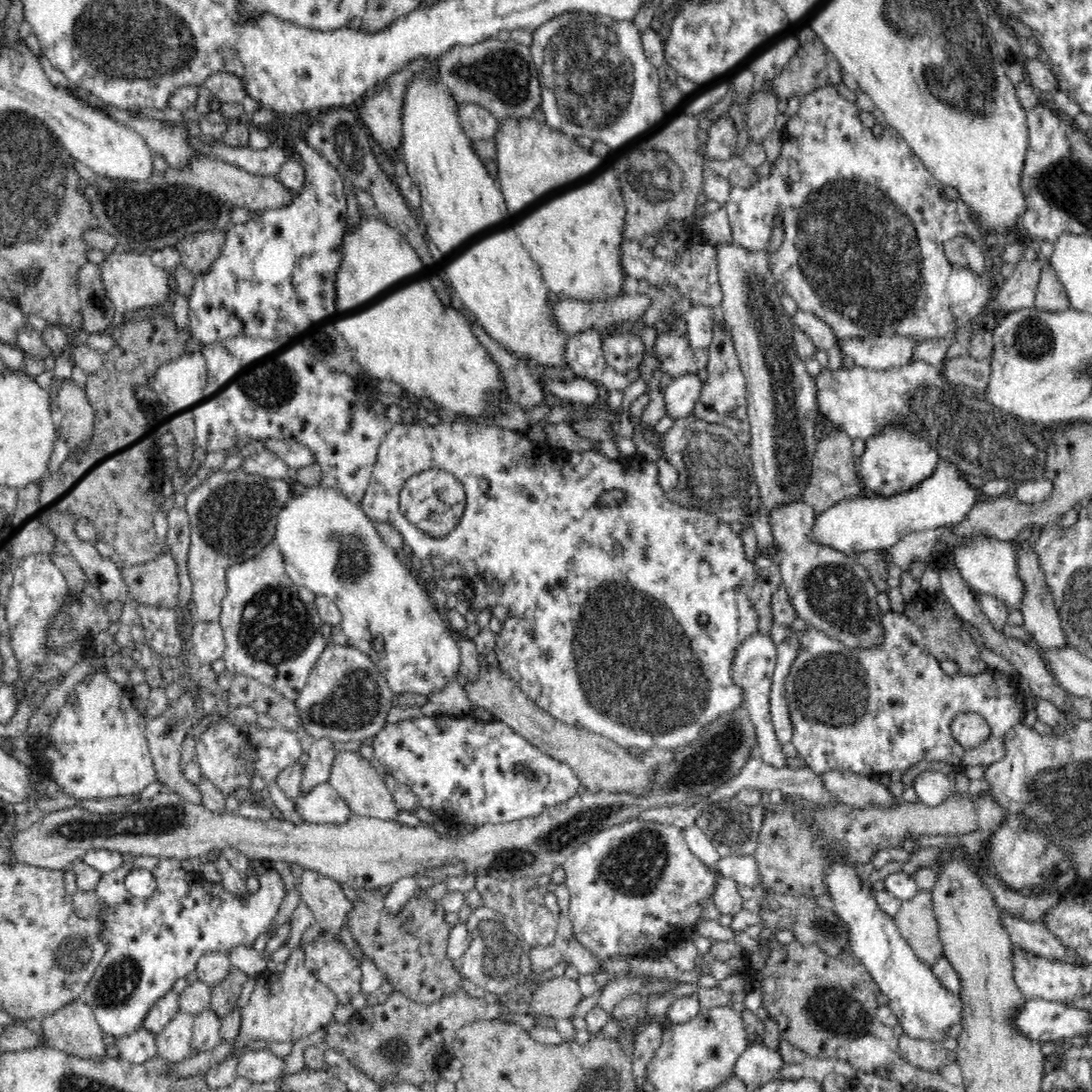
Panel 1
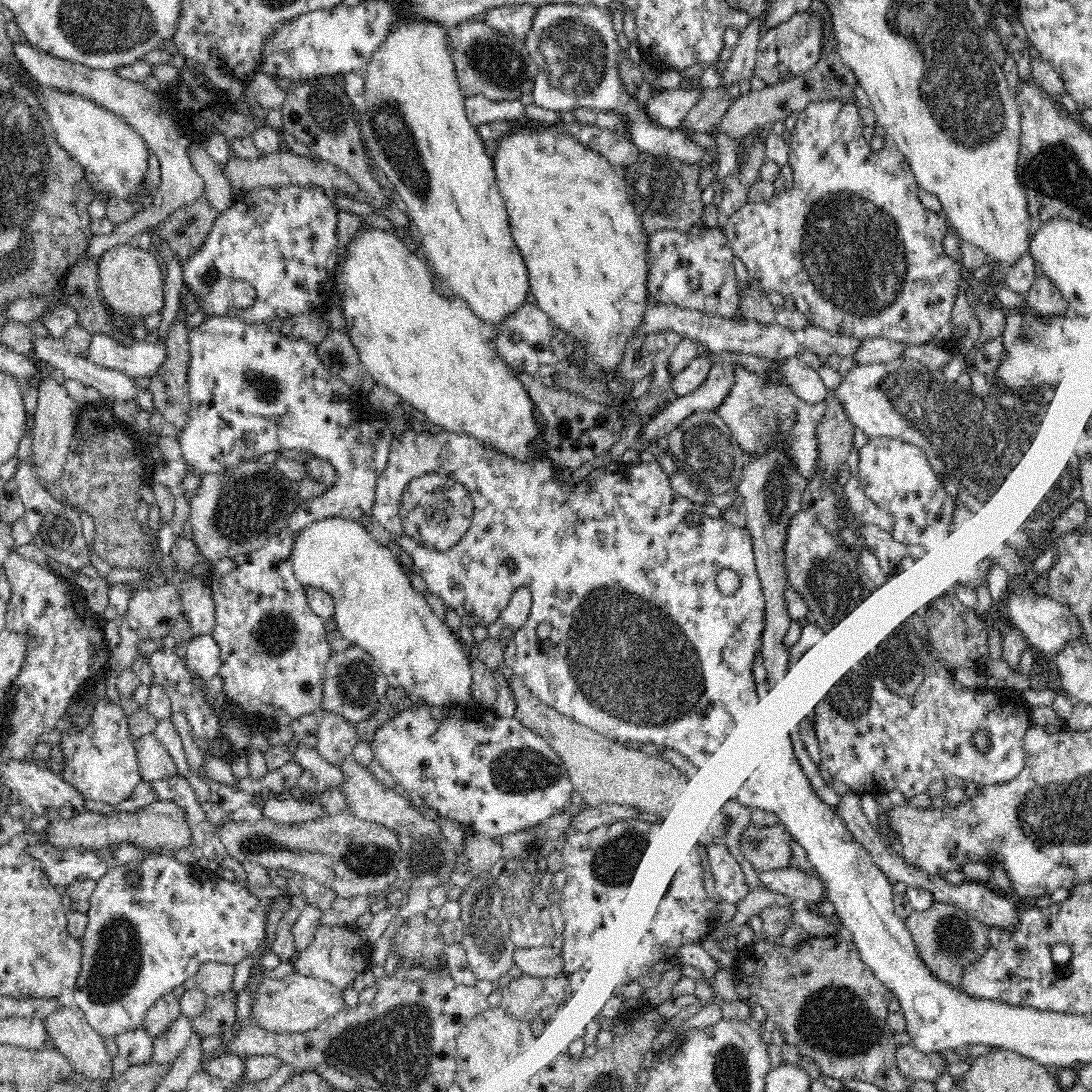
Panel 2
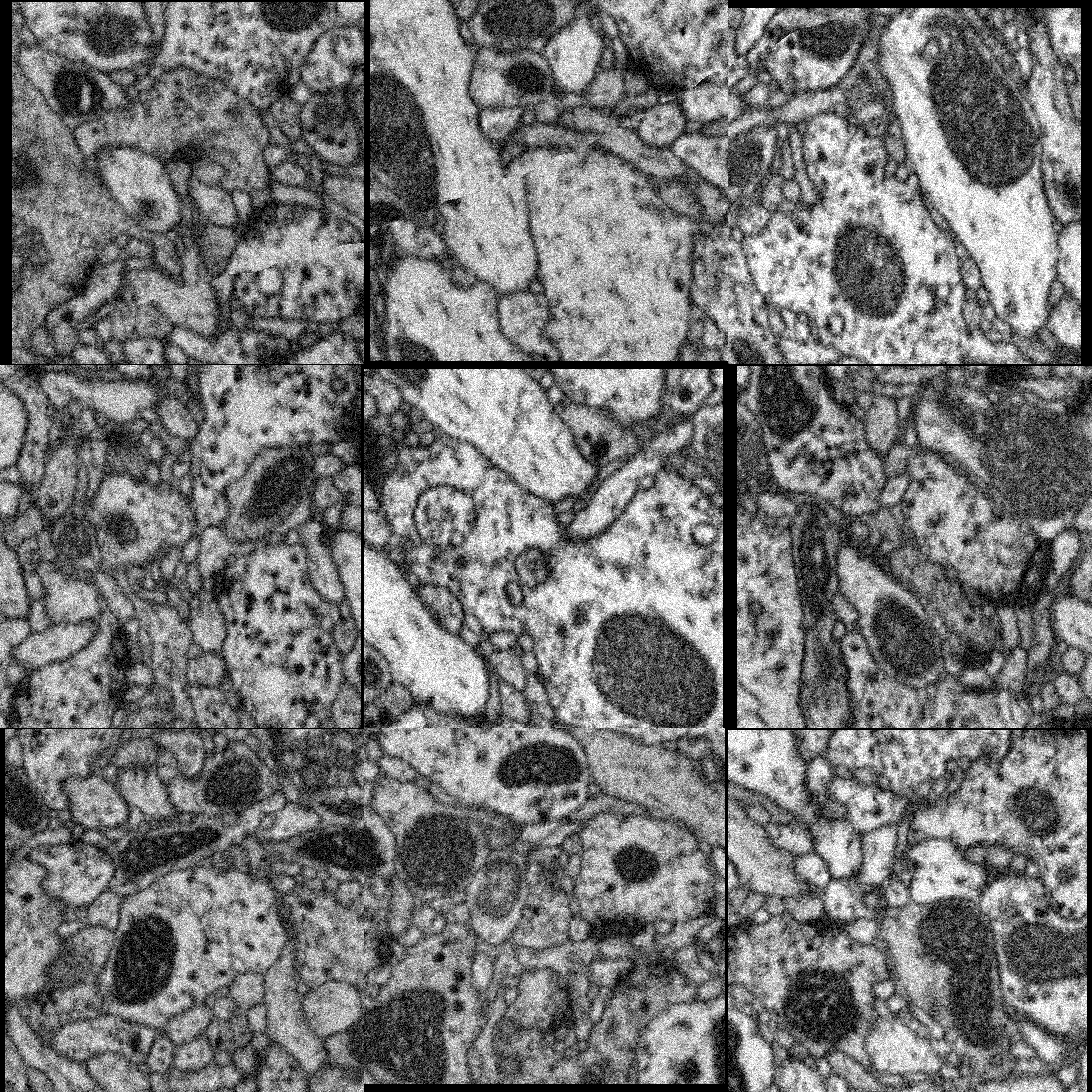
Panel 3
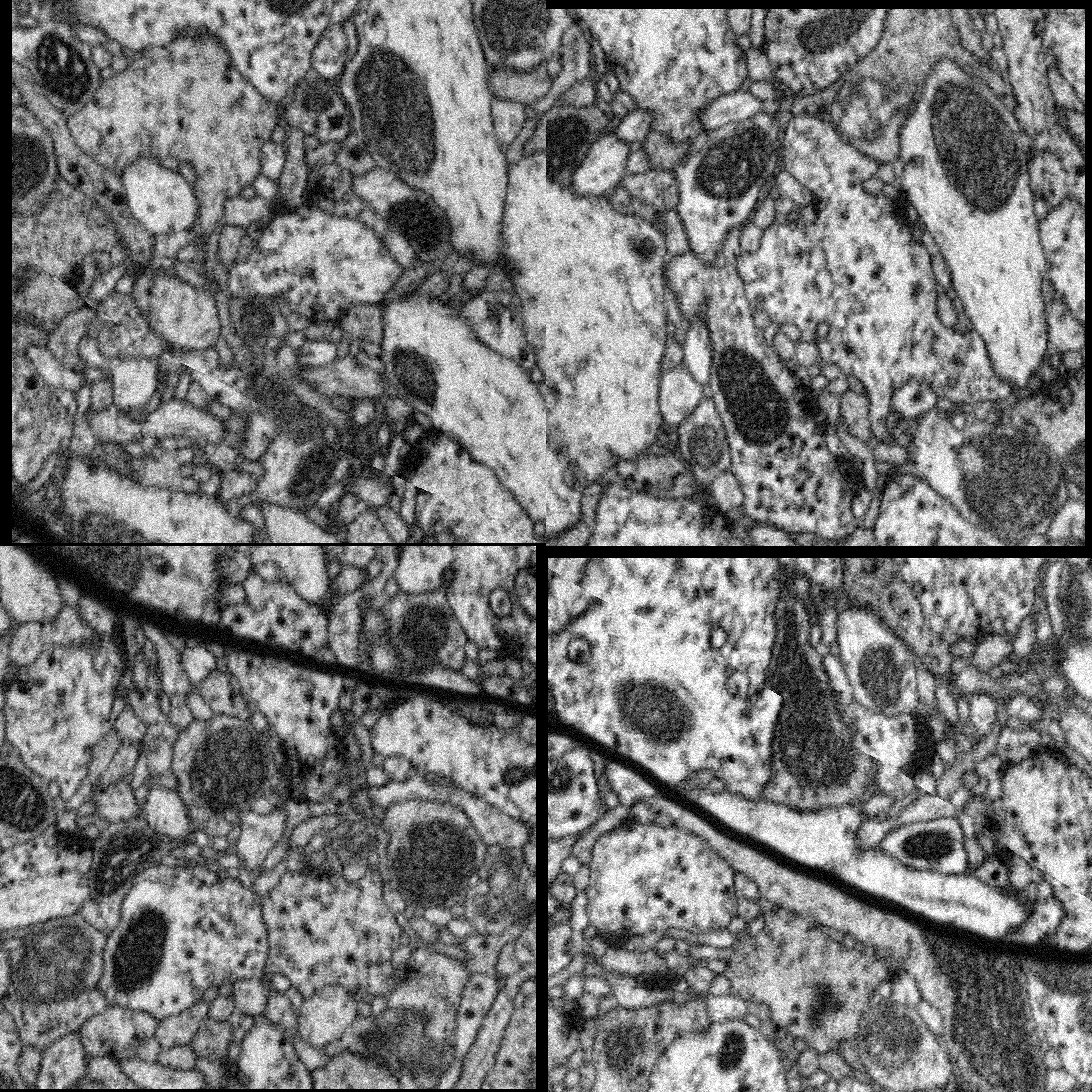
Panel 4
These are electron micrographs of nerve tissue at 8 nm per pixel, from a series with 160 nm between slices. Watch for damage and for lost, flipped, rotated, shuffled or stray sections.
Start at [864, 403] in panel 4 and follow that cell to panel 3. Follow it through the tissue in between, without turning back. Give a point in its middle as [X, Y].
[880, 424]

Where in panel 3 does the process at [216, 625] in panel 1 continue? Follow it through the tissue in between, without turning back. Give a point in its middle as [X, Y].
[208, 670]

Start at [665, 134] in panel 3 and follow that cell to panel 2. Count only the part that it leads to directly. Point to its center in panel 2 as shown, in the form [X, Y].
[669, 109]

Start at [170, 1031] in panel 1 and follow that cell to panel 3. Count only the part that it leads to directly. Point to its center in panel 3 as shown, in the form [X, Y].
[199, 1053]

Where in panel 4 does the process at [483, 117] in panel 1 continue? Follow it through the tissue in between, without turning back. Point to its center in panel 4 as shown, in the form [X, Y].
[509, 116]

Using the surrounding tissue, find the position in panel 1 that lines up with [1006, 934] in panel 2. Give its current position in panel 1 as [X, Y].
[996, 925]

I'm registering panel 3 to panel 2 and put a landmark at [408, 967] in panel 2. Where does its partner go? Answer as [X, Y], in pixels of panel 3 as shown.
[419, 957]

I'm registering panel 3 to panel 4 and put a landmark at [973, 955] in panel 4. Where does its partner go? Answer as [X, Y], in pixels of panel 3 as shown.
[957, 956]

